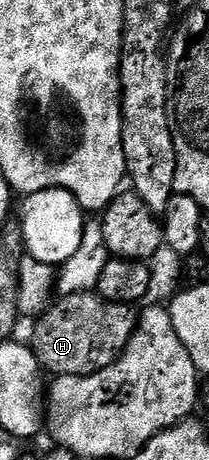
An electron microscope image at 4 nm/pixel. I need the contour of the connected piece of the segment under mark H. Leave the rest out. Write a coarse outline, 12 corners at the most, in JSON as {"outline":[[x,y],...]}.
{"outline":[[94,292],[59,297],[33,323],[50,376],[117,362],[135,311]]}

